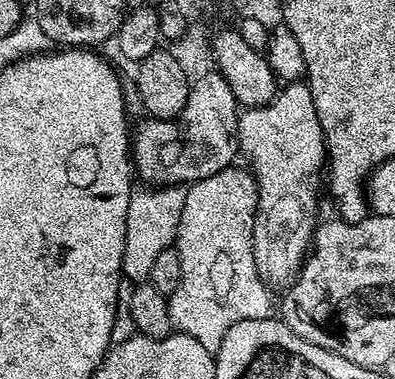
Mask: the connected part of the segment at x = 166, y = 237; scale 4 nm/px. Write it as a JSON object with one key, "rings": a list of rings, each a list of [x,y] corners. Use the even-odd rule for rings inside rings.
{"rings":[[[184,185],[153,186],[134,189],[126,215],[126,246],[122,252],[123,276],[130,282],[144,283],[151,277],[154,260],[162,250],[174,245],[180,226],[187,188]]]}

